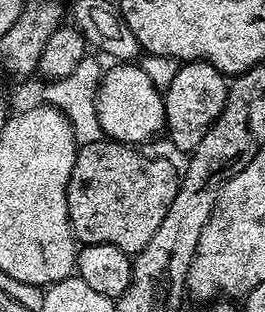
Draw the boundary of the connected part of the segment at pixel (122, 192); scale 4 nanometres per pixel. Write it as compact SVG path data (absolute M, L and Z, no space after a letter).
M103 139L80 145L76 151L74 171L68 184L68 222L72 224L72 236L81 246L113 245L122 252L135 255L154 239L154 231L162 227L174 195L178 195L181 174L164 157L147 157L139 148L119 141Z

